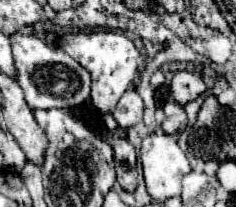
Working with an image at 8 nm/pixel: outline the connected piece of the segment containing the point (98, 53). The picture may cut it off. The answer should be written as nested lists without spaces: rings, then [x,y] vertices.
[[[106,29],[94,33],[66,33],[60,37],[60,47],[92,75],[92,105],[102,113],[114,111],[118,99],[126,93],[138,73],[140,53],[136,45],[124,33]]]

